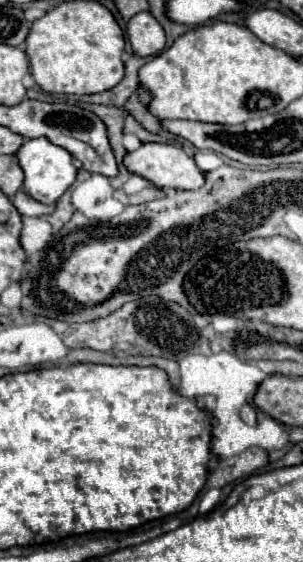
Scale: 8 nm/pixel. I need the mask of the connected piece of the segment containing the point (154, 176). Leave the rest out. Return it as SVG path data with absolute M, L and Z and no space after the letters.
M142 144L138 150L124 156L124 166L142 178L146 178L156 188L174 190L198 190L204 184L204 172L198 170L192 156L188 156L180 146L174 144Z

